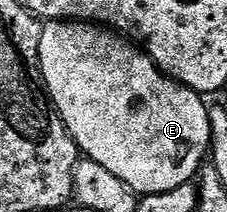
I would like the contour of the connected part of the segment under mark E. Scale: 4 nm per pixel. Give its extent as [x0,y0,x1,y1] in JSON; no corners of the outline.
[39,21,211,196]

